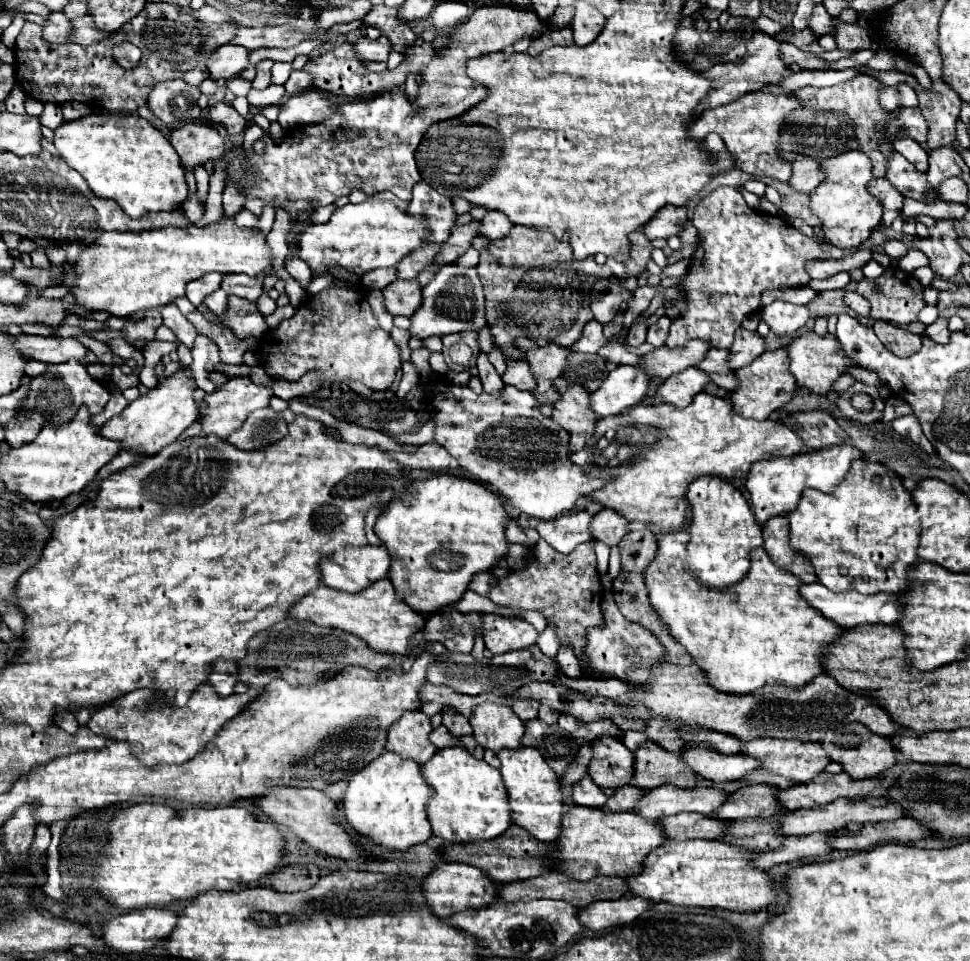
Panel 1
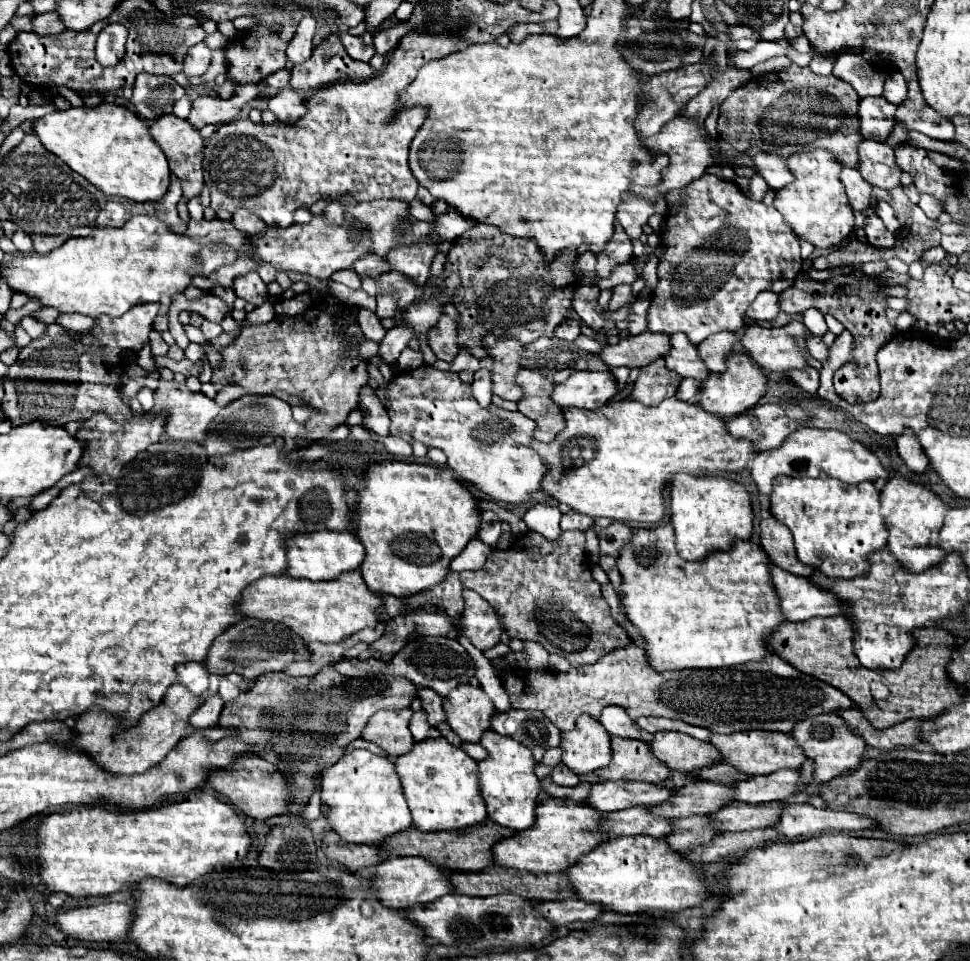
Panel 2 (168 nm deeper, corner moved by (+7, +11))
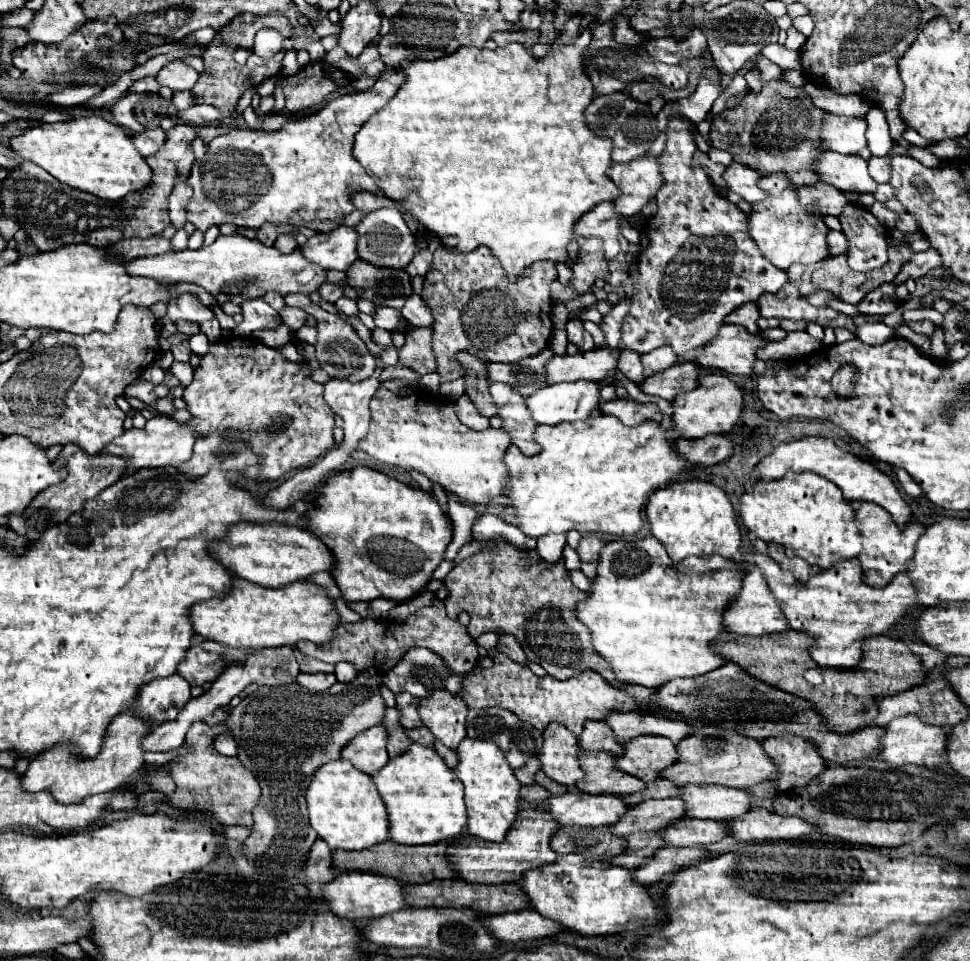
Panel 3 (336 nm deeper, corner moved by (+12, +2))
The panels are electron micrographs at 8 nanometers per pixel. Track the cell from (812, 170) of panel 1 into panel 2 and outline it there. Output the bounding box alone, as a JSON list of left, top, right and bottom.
[752,151,794,191]

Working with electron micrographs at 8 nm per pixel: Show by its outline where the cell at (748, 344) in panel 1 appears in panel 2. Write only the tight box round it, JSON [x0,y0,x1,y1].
[698,333,738,373]

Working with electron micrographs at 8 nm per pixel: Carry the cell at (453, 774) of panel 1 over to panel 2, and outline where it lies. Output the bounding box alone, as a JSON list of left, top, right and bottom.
[394,737,486,833]

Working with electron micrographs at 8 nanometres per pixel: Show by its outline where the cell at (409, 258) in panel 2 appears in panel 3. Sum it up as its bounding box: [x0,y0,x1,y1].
[347,260,413,310]

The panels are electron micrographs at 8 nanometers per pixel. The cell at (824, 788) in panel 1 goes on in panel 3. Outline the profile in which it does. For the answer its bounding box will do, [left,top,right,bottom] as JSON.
[681,786,755,820]

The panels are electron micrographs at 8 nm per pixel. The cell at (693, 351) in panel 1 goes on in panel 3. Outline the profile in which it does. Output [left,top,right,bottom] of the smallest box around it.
[545,348,617,384]

